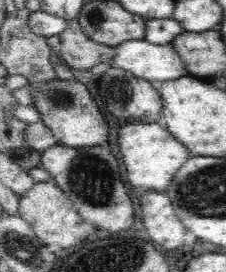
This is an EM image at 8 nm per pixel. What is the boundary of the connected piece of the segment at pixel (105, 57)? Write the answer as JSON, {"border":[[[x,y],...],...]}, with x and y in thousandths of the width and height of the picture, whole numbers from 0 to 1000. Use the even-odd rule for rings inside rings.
{"border":[[[341,66],[301,74],[301,99],[261,125],[270,180],[265,217],[310,254],[398,254],[438,232],[487,232],[513,176],[473,173],[403,147],[367,118]]]}

